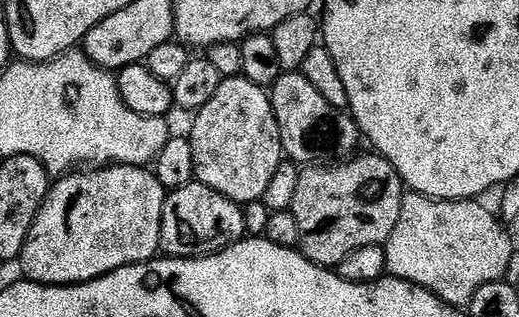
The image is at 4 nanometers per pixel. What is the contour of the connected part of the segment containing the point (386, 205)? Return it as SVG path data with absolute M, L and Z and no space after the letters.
M377 155L367 156L344 169L307 169L299 172L289 208L296 215L300 230L296 246L298 252L318 265L334 267L340 259L344 259L344 255L348 255L348 251L352 251L352 247L360 247L360 243L385 242L398 218L402 190L403 186L392 166Z

